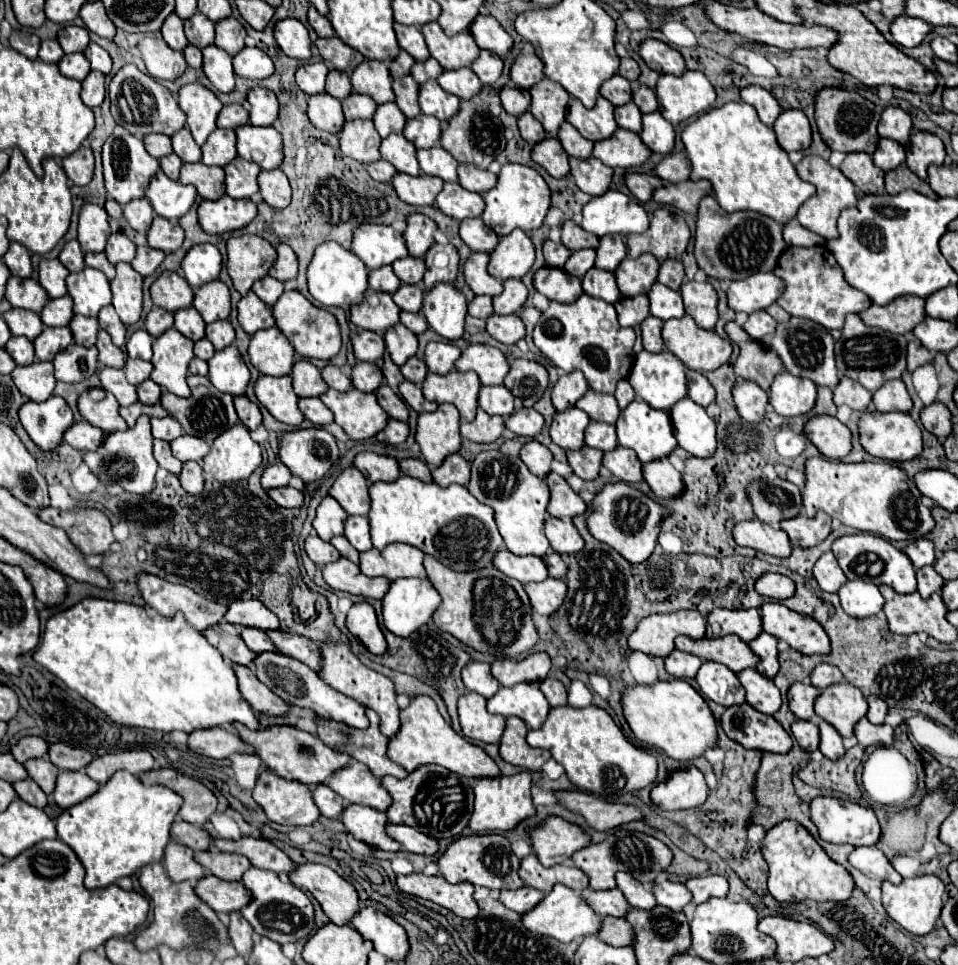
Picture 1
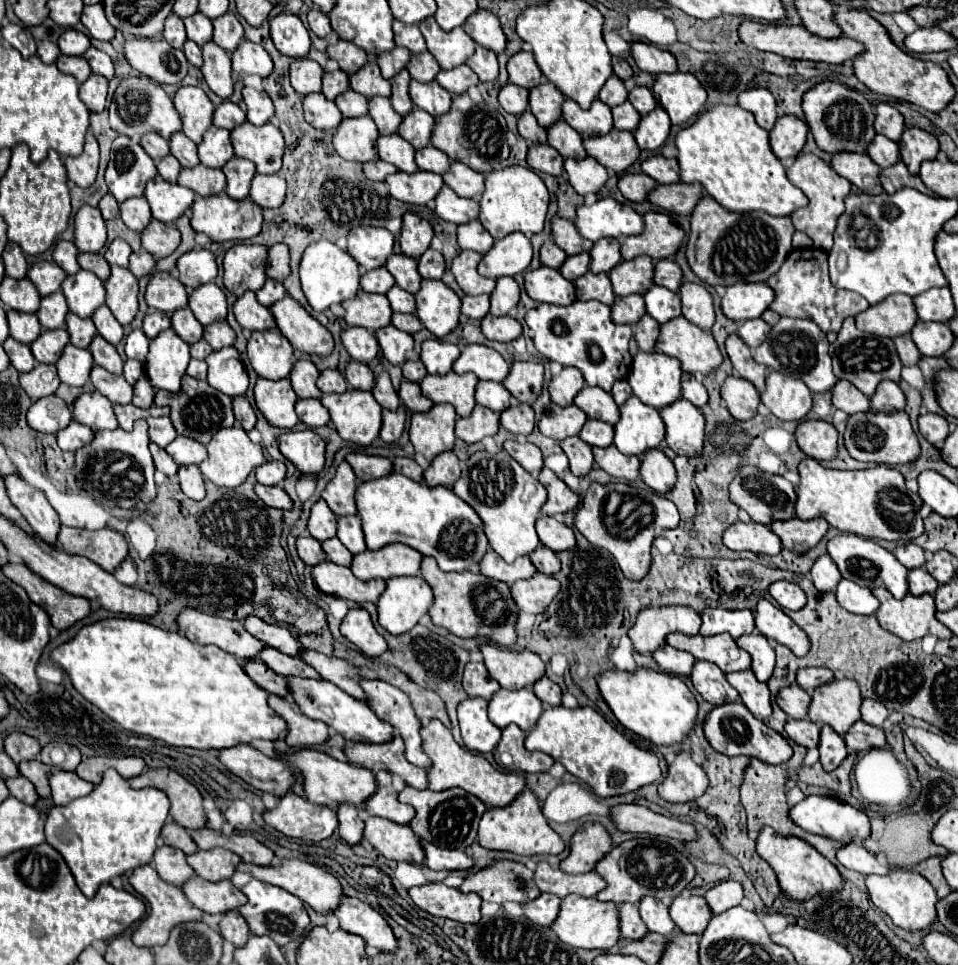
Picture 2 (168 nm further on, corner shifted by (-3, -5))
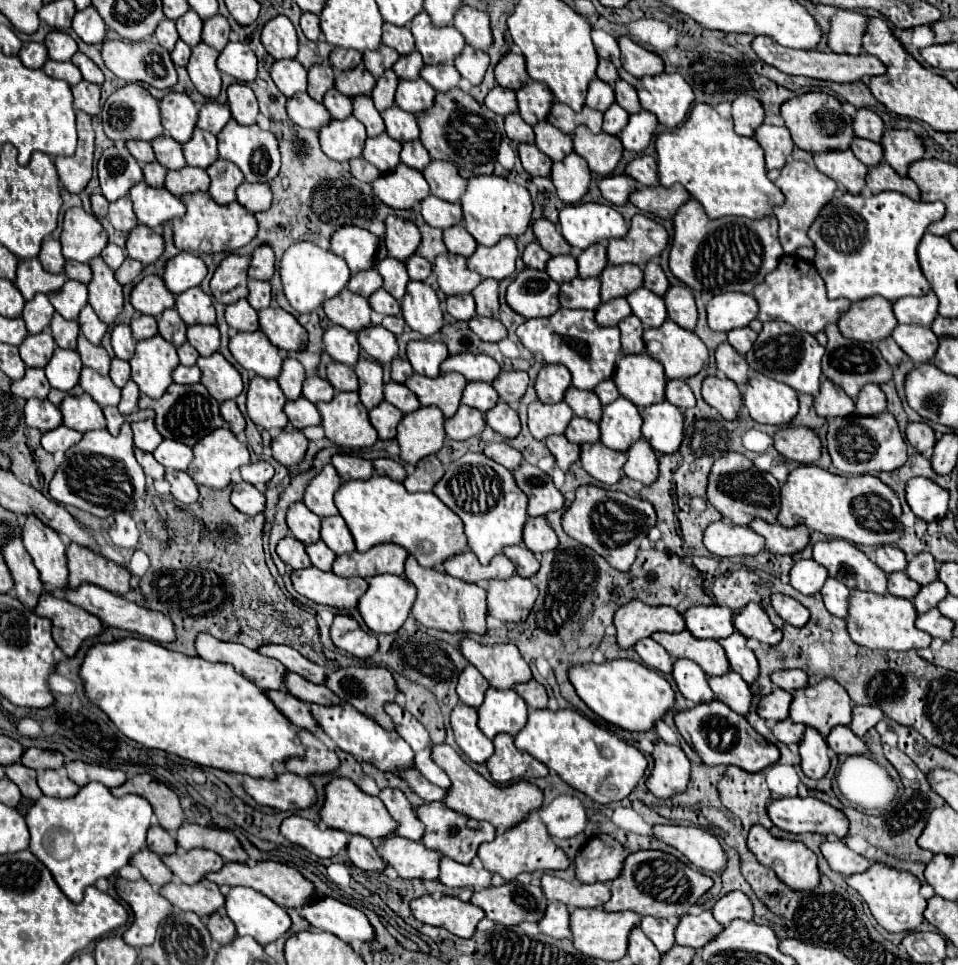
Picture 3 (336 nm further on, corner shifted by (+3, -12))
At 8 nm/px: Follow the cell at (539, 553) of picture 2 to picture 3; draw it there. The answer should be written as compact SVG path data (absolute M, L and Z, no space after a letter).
M507 546L503 550L503 554L515 564L515 570L519 576L525 576L525 578L533 578L539 570L539 560L537 556L527 550L525 546Z

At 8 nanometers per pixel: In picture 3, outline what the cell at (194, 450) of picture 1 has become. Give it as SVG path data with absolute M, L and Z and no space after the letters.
M163 440L155 452L155 460L161 462L165 468L171 470L187 470L189 462L193 460L193 450L185 446L183 442L173 442L173 440Z

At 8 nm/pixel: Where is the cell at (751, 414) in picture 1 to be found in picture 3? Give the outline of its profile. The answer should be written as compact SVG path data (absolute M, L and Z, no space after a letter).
M707 376L703 380L701 396L725 420L735 420L737 412L739 412L739 408L743 404L741 390L737 388L737 384L731 382L729 378L719 378L719 376Z

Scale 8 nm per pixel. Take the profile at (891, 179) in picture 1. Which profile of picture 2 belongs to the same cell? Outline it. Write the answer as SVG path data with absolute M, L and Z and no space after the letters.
M903 161L895 163L895 165L889 167L889 169L883 169L879 177L881 177L881 183L883 183L885 193L895 193L895 191L899 191L899 189L903 189L903 187L911 187L911 189L917 189L917 191L921 191L921 193L925 193L925 195L935 195L933 191L929 191L929 189L923 185L923 181L921 181L917 175L911 175L911 173L907 171L907 167L905 167Z

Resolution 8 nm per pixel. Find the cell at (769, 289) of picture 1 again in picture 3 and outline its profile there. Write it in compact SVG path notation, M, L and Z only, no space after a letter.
M727 292L713 296L707 304L707 324L711 330L729 332L733 328L743 328L757 318L759 304L751 294Z

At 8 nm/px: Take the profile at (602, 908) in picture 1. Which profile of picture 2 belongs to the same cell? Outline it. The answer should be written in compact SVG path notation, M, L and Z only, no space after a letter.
M635 903L619 905L619 929L621 929L621 937L625 939L641 939L647 933L647 927L641 921Z

